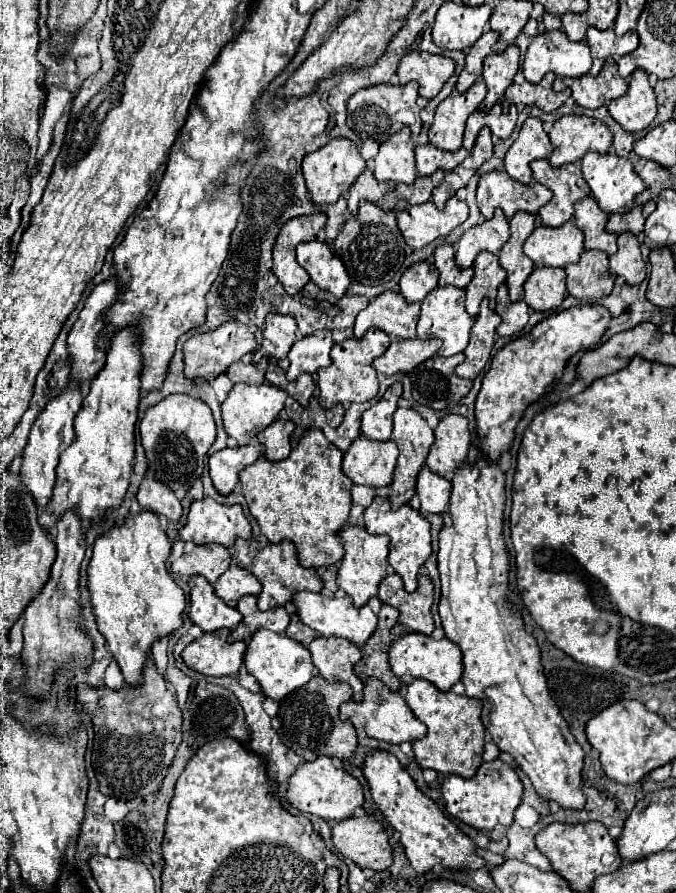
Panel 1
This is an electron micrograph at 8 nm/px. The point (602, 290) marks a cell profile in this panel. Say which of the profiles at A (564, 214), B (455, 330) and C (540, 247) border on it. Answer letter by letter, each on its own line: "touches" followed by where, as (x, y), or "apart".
A: apart
B: apart
C: touches (574, 262)

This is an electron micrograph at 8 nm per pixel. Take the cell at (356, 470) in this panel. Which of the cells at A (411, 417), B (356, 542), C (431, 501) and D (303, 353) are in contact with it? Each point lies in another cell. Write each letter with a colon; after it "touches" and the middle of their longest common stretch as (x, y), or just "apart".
A: touches (396, 460)
B: apart
C: apart
D: apart

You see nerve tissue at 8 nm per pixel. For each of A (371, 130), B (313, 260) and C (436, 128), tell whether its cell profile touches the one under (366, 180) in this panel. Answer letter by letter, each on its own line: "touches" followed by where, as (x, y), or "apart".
A: apart
B: apart
C: apart

